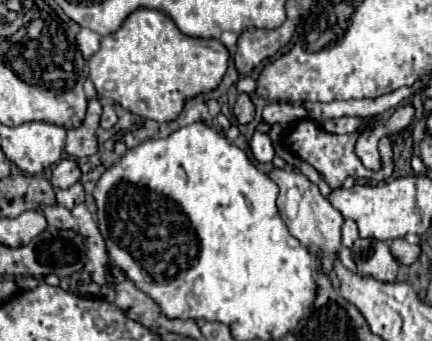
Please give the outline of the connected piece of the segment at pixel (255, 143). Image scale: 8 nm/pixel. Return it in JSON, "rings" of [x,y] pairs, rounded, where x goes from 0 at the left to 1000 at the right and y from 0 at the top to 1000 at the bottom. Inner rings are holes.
{"rings":[[[593,384],[593,390],[583,396],[583,408],[579,408],[579,437],[583,437],[588,460],[593,460],[597,472],[606,472],[606,478],[630,472],[634,455],[639,455],[620,390],[606,390],[606,384]]]}

